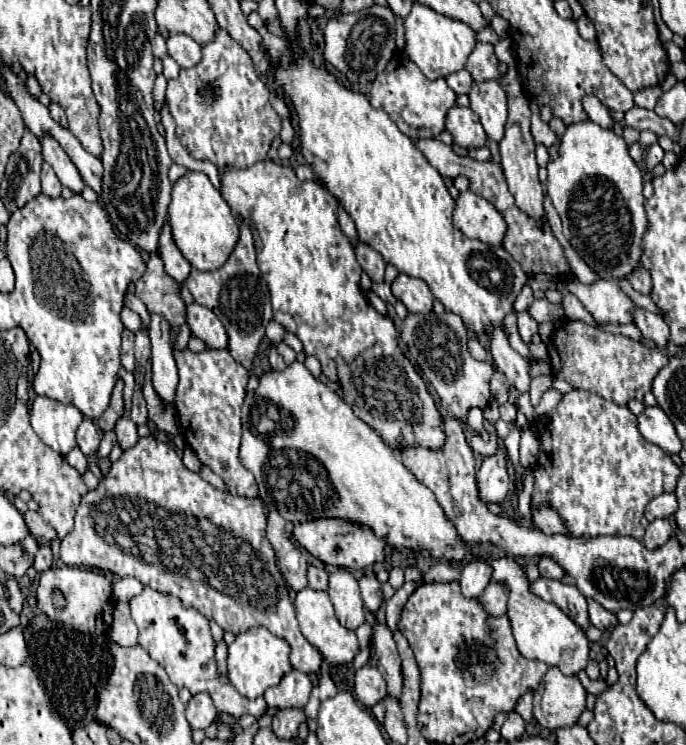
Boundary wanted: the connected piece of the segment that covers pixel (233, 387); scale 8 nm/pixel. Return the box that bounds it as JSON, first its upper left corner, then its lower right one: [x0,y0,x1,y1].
[173,348,257,498]

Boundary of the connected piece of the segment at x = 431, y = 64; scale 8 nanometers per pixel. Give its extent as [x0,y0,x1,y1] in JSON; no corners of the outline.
[405,4,475,80]

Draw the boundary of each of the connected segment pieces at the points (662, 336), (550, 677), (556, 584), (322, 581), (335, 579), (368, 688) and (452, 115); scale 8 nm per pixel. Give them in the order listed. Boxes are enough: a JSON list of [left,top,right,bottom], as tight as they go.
[[635,308,669,350],[533,668,587,728],[531,578,591,630],[307,566,327,590],[327,570,365,630],[355,664,385,708],[447,108,487,148]]

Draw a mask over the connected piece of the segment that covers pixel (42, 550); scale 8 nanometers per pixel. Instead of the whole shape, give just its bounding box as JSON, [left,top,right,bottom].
[33,542,51,572]

